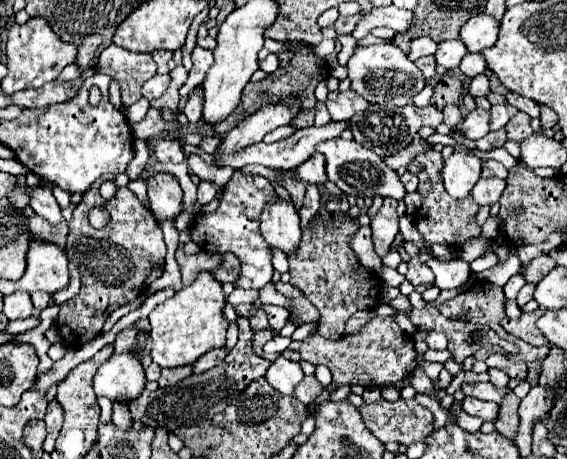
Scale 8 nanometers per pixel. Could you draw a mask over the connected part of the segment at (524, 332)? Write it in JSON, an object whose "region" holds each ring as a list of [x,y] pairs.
{"region":[[[541,309],[531,311],[531,313],[523,313],[519,319],[505,319],[505,331],[509,331],[511,335],[531,343],[531,345],[545,345],[547,339],[537,331],[535,321],[543,315]]]}

